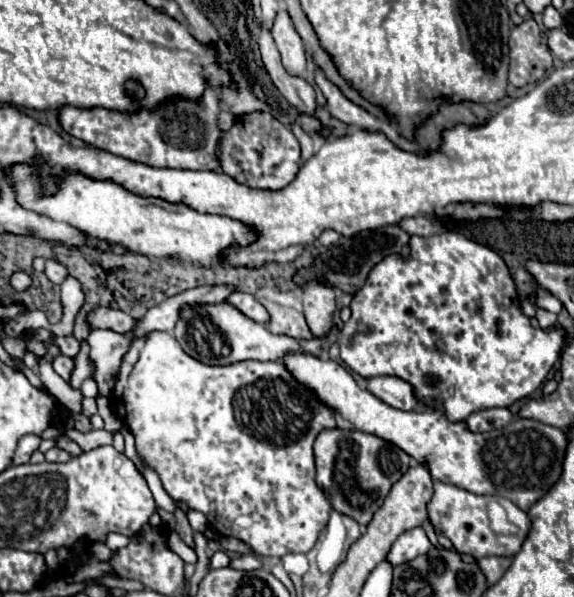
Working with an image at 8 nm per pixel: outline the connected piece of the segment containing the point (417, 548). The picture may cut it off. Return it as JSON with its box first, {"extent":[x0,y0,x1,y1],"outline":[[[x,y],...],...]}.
{"extent":[387,527,431,565],"outline":[[[415,527],[415,529],[409,529],[405,531],[391,547],[389,555],[387,555],[387,561],[391,565],[399,565],[399,563],[407,563],[423,553],[427,553],[431,549],[431,541],[425,533],[423,527]]]}

